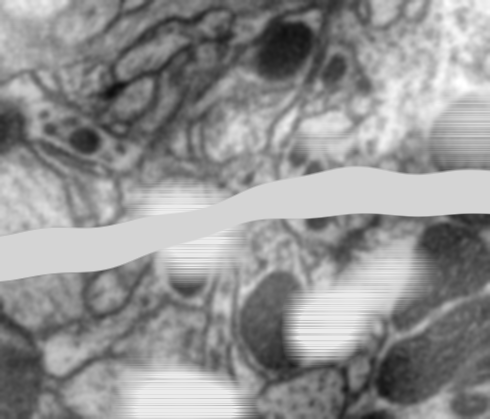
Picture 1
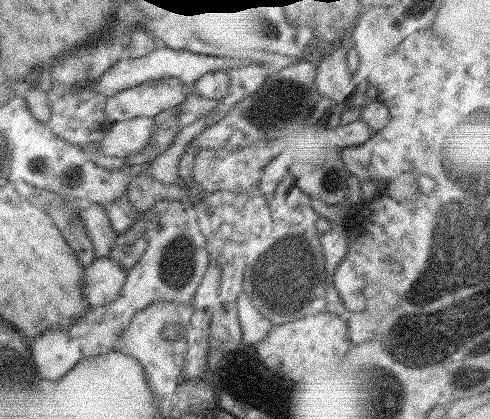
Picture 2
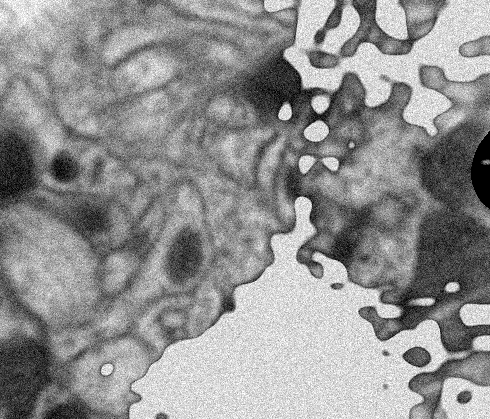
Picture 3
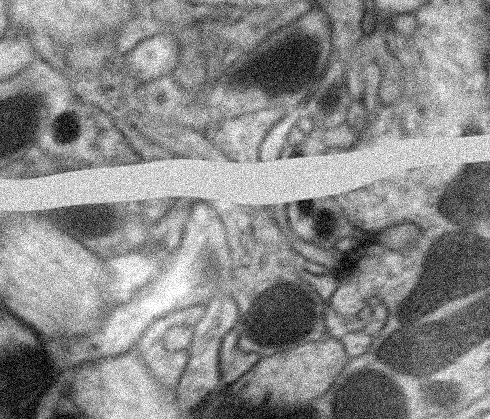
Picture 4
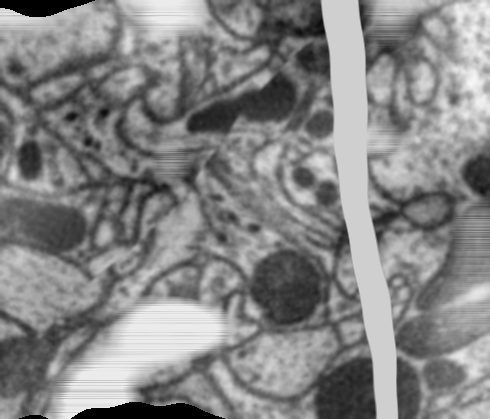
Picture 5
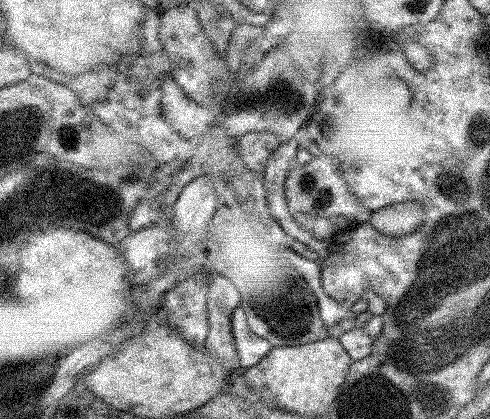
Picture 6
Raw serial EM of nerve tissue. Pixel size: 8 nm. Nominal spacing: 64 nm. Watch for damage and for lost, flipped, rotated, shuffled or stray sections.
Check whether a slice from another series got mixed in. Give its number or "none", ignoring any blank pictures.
none

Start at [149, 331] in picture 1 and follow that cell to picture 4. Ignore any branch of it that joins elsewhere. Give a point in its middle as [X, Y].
[170, 369]

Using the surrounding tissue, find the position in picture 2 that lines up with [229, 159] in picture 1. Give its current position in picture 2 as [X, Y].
[221, 189]

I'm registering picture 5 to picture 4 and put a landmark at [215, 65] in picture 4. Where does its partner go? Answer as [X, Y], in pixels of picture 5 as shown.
[186, 100]

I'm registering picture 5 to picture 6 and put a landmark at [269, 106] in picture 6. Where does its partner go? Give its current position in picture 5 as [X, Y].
[258, 109]

